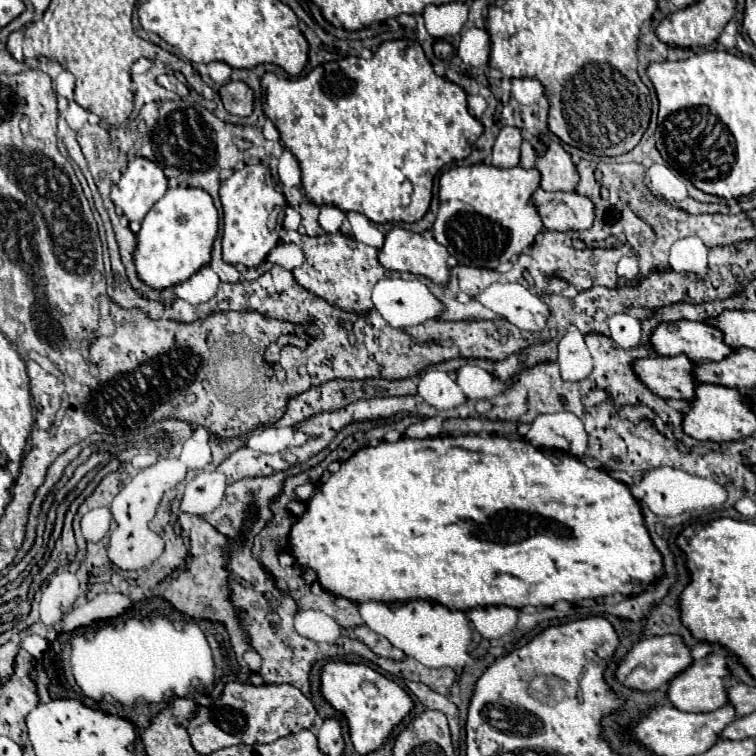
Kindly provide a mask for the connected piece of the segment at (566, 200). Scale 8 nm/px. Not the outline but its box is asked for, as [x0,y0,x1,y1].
[534,191,594,231]

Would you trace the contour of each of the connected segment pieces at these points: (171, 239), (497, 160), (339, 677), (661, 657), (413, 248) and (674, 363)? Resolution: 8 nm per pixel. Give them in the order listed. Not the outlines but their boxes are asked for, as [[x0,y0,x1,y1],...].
[[134,187,218,289],[492,127,522,167],[320,661,414,755],[616,635,692,691],[378,227,450,283],[632,355,694,399]]

